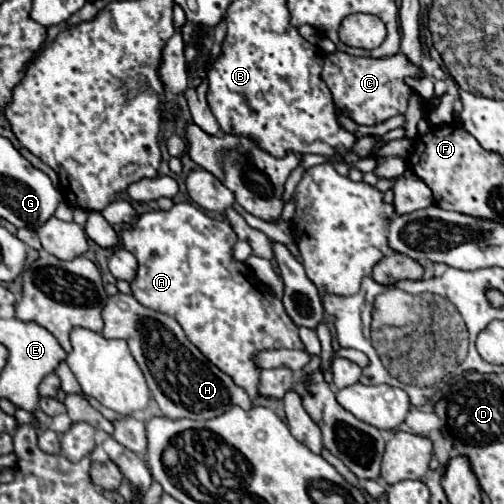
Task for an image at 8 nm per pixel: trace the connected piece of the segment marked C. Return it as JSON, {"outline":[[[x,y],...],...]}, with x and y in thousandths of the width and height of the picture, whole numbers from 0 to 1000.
{"outline":[[[663,101],[643,113],[639,157],[651,169],[667,224],[690,228],[702,244],[714,248],[750,248],[782,228],[802,228],[810,216],[810,196],[817,192],[817,173],[806,169],[806,153],[841,153],[833,133],[810,125],[798,105],[786,105],[770,117],[738,117],[738,113],[698,113],[679,101]]]}

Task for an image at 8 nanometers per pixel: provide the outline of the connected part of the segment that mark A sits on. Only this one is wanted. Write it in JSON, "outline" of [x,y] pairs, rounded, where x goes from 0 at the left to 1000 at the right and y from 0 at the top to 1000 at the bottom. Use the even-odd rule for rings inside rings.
{"outline":[[[349,403],[337,419],[294,419],[270,435],[266,446],[242,454],[242,486],[274,514],[270,550],[258,558],[262,585],[274,601],[345,629],[365,653],[377,681],[385,681],[397,700],[425,720],[437,736],[456,744],[468,764],[488,772],[500,792],[516,792],[508,764],[516,732],[504,724],[500,704],[520,692],[567,688],[567,692],[603,692],[591,669],[591,649],[567,625],[563,605],[520,569],[488,522],[460,514],[460,490],[468,486],[468,462],[452,438],[433,438],[413,431],[405,419],[377,403]]]}

